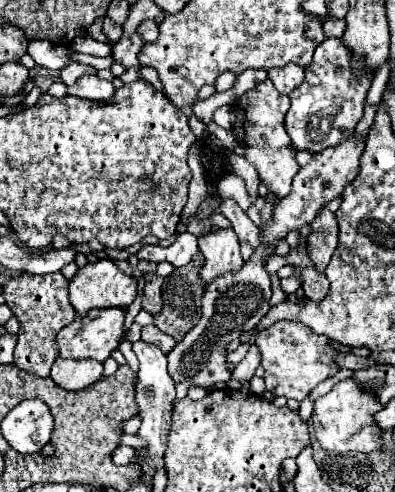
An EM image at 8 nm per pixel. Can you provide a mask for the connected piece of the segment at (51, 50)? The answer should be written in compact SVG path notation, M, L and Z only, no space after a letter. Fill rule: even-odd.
M29 40L27 54L35 60L35 64L39 64L43 68L51 68L51 70L61 70L63 66L67 66L71 62L69 48L49 44L47 40Z

